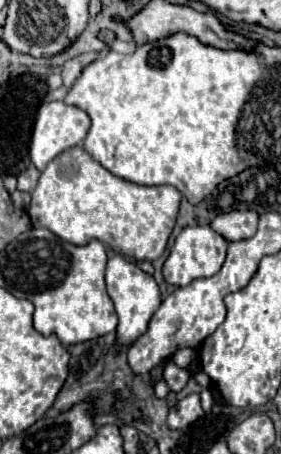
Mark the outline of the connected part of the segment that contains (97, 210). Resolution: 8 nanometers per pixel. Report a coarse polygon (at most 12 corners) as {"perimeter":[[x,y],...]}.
{"perimeter":[[79,145],[47,165],[33,227],[129,261],[165,251],[181,201]]}

